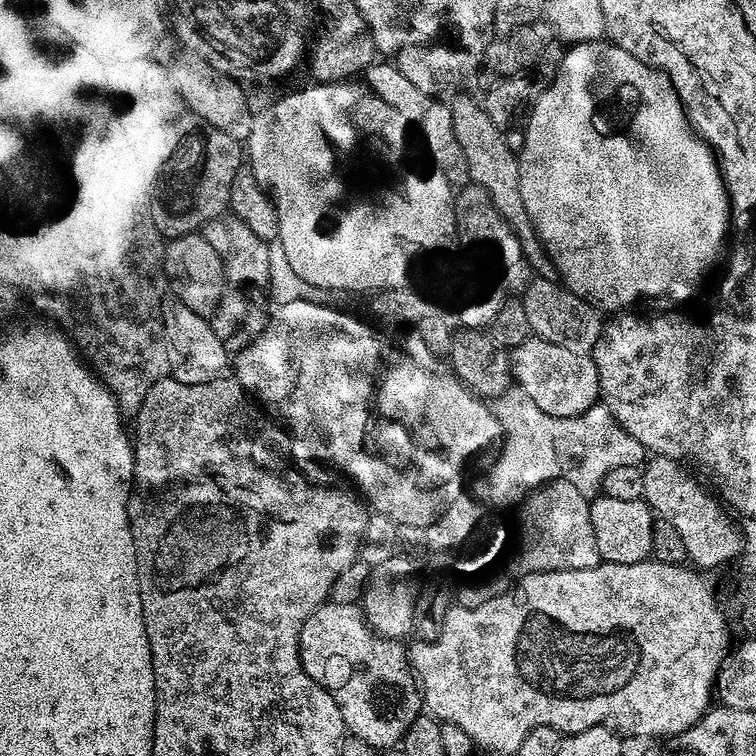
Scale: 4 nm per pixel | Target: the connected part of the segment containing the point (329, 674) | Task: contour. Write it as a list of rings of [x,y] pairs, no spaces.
[[[331,602],[324,604],[318,610],[314,610],[314,614],[310,614],[310,618],[306,618],[306,622],[302,626],[302,634],[300,635],[300,661],[306,670],[306,674],[310,678],[314,678],[314,682],[318,682],[318,686],[325,688],[330,694],[330,698],[334,698],[334,702],[338,702],[347,735],[362,738],[362,742],[366,742],[371,748],[377,750],[387,750],[397,747],[410,730],[411,724],[422,715],[422,697],[418,691],[418,684],[414,679],[414,673],[410,667],[409,649],[407,647],[403,648],[404,646],[401,641],[387,640],[384,636],[378,635],[368,625],[367,620],[364,619],[363,611],[356,604],[333,604]]]

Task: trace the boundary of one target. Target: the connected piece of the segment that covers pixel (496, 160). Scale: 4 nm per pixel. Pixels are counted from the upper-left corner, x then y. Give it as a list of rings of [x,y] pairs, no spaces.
[[[460,94],[451,101],[450,107],[454,118],[454,135],[462,145],[462,151],[466,153],[471,183],[482,186],[482,190],[490,194],[490,202],[498,206],[502,218],[510,222],[510,226],[516,231],[516,237],[520,239],[527,267],[532,267],[537,277],[555,277],[556,268],[552,264],[552,259],[548,257],[544,244],[536,234],[536,228],[530,222],[530,214],[526,214],[526,202],[522,202],[520,185],[520,161],[517,153],[512,152],[506,144],[505,129],[494,126],[494,122],[490,122],[484,105],[479,99],[471,100],[470,97]]]

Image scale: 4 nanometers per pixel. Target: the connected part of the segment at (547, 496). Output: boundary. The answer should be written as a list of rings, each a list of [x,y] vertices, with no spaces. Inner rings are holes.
[[[552,480],[543,488],[537,488],[523,501],[520,512],[520,541],[516,544],[517,573],[549,572],[550,570],[586,570],[602,563],[598,554],[598,542],[594,542],[594,526],[590,526],[590,500],[565,480]]]

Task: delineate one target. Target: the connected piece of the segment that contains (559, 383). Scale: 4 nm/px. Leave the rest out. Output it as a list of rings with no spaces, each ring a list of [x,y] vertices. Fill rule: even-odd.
[[[529,338],[511,349],[512,379],[519,391],[534,398],[538,410],[546,410],[554,418],[574,418],[594,407],[600,400],[598,366],[587,352],[566,350],[539,338]]]

